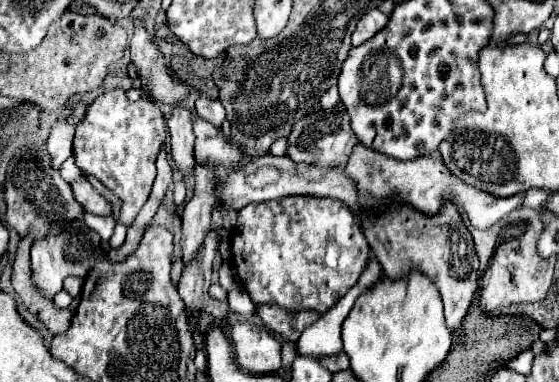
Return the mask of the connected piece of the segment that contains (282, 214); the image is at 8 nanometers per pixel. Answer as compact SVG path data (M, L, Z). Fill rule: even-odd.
M291 195L277 201L255 203L255 207L245 207L239 211L237 225L231 231L231 263L235 265L241 285L255 305L267 303L289 311L315 309L317 313L325 313L349 291L349 287L359 281L369 263L369 257L371 249L363 235L361 223L343 201L331 197ZM331 243L337 243L335 261L327 257L327 247Z

